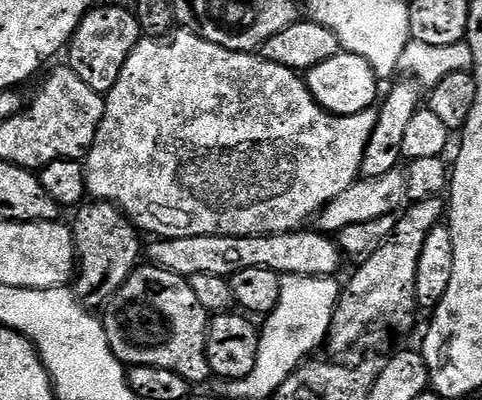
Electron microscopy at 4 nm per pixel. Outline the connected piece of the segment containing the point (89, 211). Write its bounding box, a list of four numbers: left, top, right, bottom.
[70,200,142,308]

